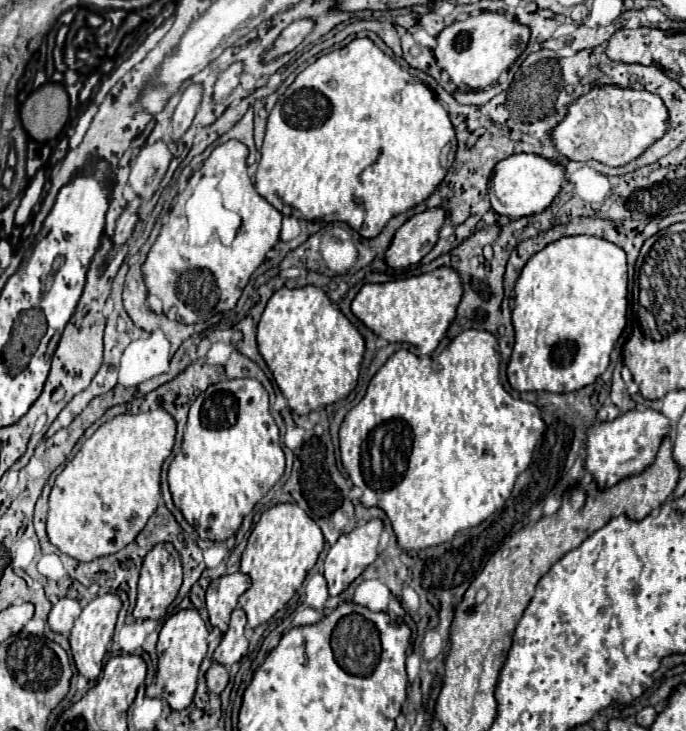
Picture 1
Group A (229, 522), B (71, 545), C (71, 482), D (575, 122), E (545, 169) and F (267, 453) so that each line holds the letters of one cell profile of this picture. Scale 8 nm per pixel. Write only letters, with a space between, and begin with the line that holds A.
A F
B C
D
E

